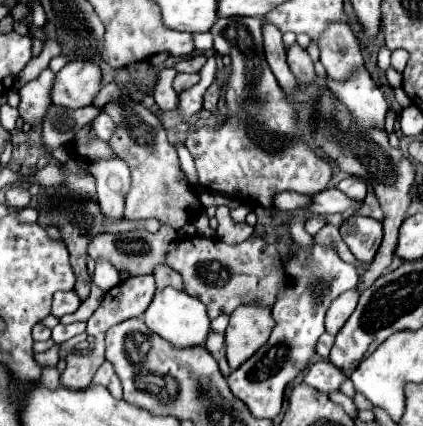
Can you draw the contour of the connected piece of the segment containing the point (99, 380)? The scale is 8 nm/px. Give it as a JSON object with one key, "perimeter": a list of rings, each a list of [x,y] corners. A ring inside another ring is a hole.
{"perimeter":[[[103,362],[93,378],[93,384],[99,384],[99,386],[105,386],[117,400],[123,398],[123,392],[121,392],[121,382],[119,378],[115,376],[115,370],[111,368],[109,362]]]}

